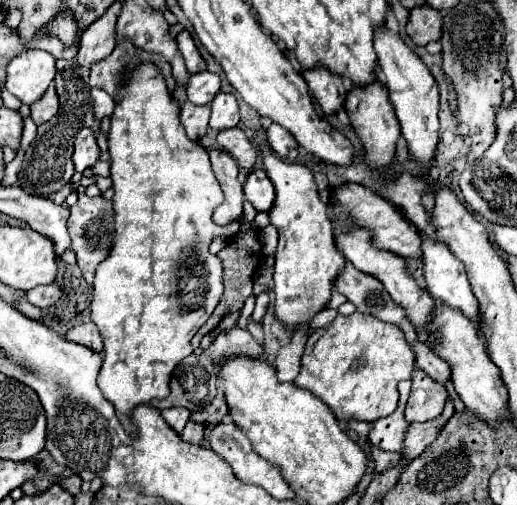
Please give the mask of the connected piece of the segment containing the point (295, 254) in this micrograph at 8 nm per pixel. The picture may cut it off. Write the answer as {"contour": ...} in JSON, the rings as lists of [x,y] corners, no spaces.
{"contour":[[[265,128],[257,130],[255,142],[263,152],[265,172],[269,174],[277,192],[275,204],[269,212],[271,224],[277,226],[279,230],[279,246],[275,254],[275,274],[273,274],[275,316],[291,332],[301,328],[309,330],[313,316],[319,314],[331,300],[331,288],[345,268],[345,258],[335,248],[333,224],[329,220],[329,206],[321,202],[311,170],[307,166],[283,162],[281,158],[277,158],[271,152],[271,148],[267,148]]]}

